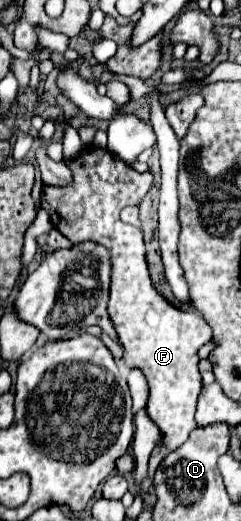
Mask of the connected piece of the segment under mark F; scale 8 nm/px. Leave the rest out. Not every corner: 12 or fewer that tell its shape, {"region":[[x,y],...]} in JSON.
{"region":[[87,147],[41,207],[73,243],[111,249],[109,317],[169,451],[197,427],[199,313],[151,285],[119,219],[153,175]]}

